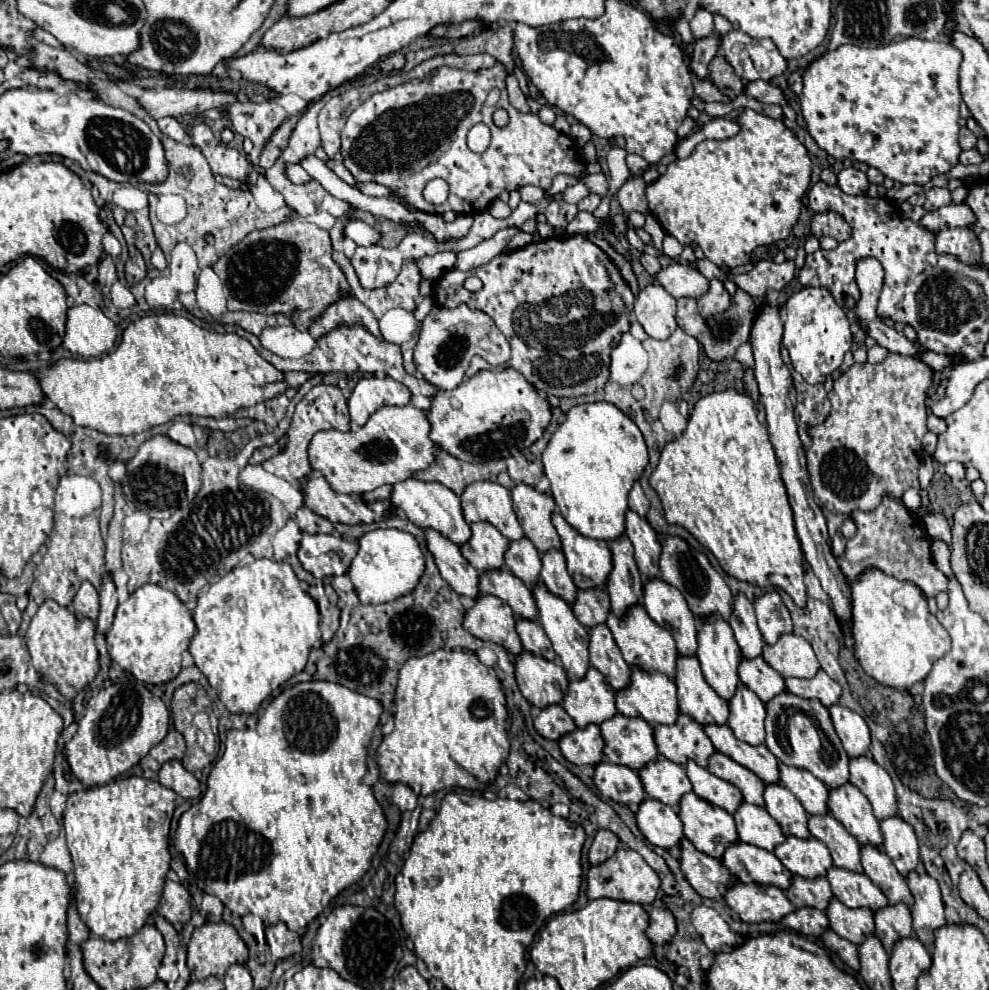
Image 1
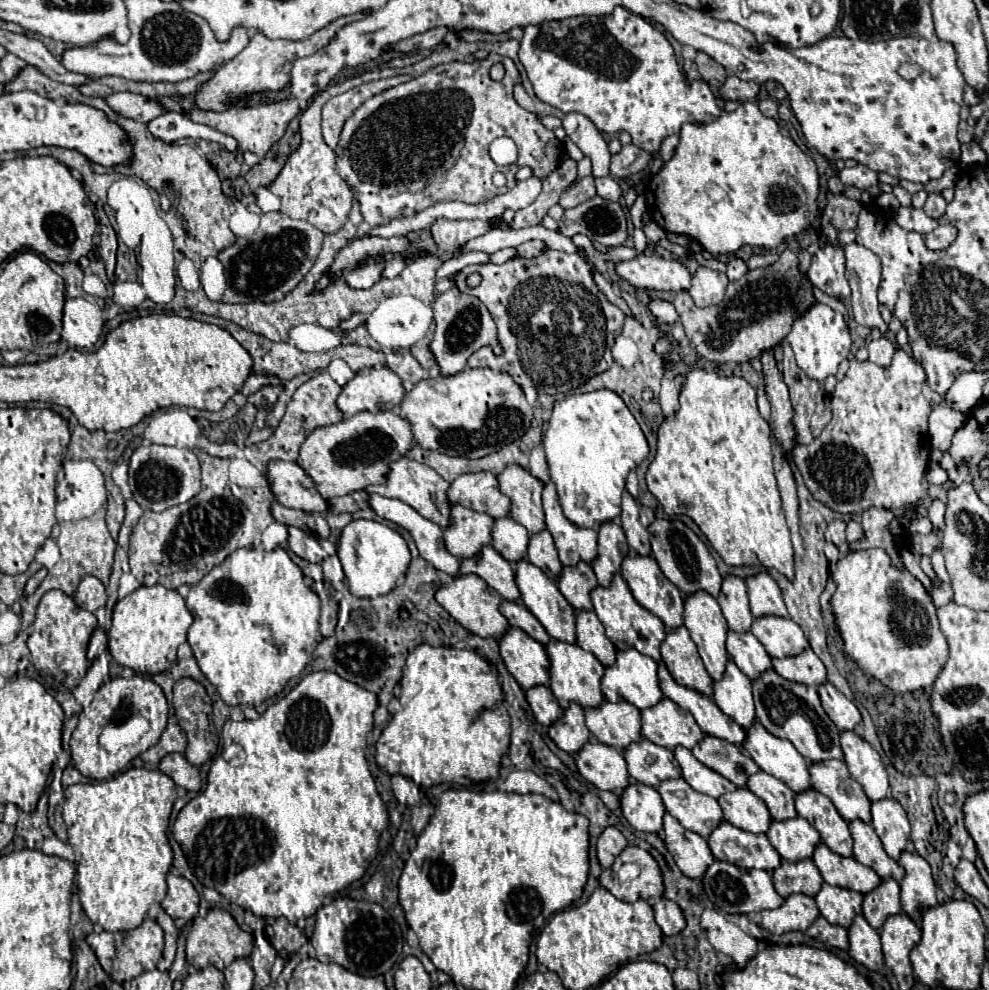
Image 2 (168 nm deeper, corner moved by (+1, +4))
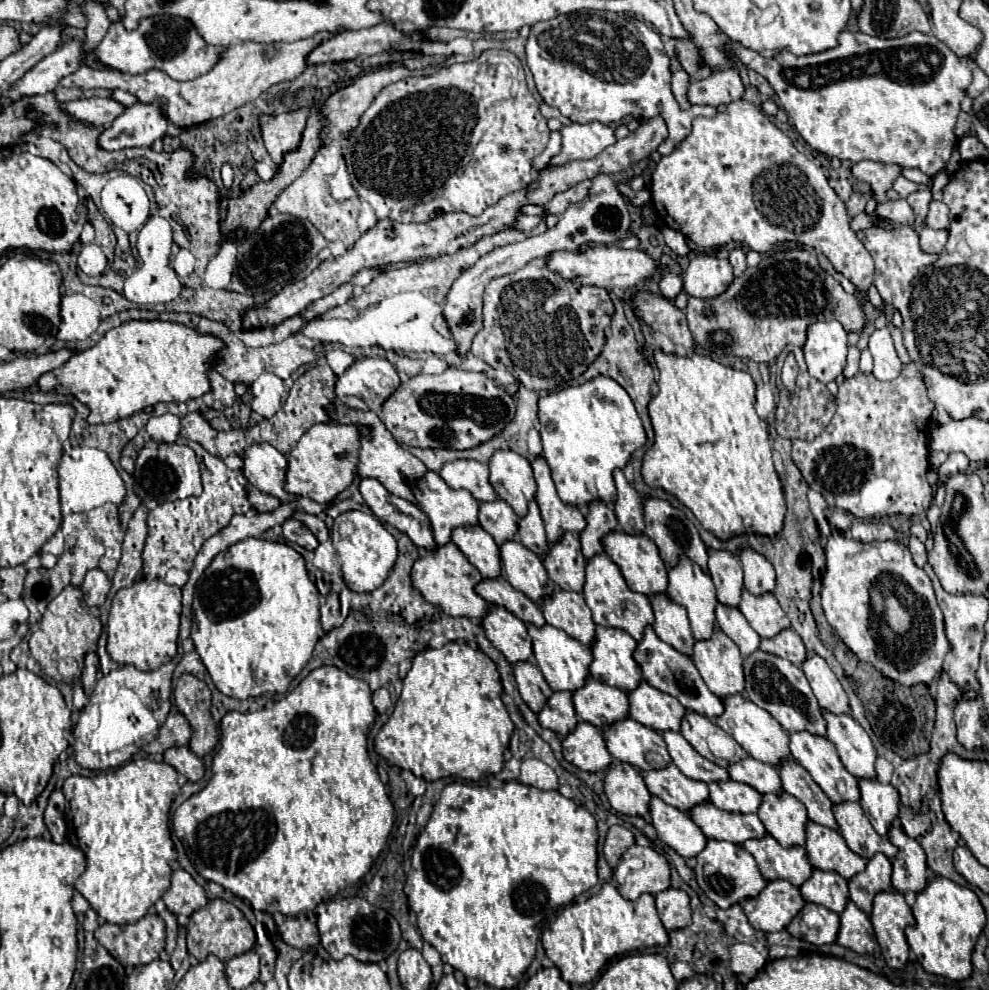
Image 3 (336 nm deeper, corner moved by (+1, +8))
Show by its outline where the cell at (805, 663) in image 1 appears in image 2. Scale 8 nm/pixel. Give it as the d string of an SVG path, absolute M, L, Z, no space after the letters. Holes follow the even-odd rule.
M782 616L754 618L750 632L762 642L766 652L776 658L800 654L808 648L808 640L798 624Z

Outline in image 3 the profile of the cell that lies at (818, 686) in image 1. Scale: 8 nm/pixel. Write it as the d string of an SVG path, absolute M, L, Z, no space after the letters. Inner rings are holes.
M792 628L782 630L774 638L764 638L762 644L760 644L760 648L764 652L770 652L770 654L780 656L784 660L790 660L794 666L802 666L802 662L808 656L808 650L802 644L802 638Z

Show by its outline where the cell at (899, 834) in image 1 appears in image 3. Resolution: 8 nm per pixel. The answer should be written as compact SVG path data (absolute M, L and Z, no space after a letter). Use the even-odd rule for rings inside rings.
M860 780L860 794L860 804L868 814L870 824L882 838L888 838L888 830L898 818L898 790L890 784L880 784L878 780Z

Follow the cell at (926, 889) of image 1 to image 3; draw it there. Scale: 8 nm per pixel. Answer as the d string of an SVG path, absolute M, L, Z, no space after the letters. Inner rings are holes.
M892 826L888 832L890 842L898 848L898 856L892 860L892 886L896 892L922 892L926 880L926 854L922 846L904 834L904 830Z

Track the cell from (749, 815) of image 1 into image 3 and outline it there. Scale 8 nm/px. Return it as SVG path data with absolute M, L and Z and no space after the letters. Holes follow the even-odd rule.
M728 780L728 782L708 784L708 788L710 788L710 802L726 812L756 814L762 804L762 794L758 794L748 784Z

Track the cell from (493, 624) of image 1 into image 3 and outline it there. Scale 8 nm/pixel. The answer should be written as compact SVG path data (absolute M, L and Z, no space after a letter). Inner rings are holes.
M450 542L446 546L428 552L428 556L420 556L412 568L412 584L422 592L424 600L434 606L440 606L448 616L464 616L464 618L484 618L490 612L490 604L476 592L476 586L482 582L482 574L458 552L458 548Z

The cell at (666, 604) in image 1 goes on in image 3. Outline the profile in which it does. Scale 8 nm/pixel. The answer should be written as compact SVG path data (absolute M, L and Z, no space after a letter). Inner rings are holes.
M610 532L604 538L604 548L606 548L606 554L614 560L614 564L618 564L618 568L622 570L622 576L626 578L630 590L640 592L648 598L658 596L658 594L666 594L668 568L662 562L656 544L648 536L644 536L644 534L630 536L630 534L622 534L622 532Z

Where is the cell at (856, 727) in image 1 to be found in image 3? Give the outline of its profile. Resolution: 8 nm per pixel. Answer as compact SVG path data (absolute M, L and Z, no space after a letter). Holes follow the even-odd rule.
M808 652L808 658L802 664L802 670L814 690L814 696L822 704L824 710L832 714L850 714L848 696L834 676L834 672L828 668L828 664L816 656L814 652Z

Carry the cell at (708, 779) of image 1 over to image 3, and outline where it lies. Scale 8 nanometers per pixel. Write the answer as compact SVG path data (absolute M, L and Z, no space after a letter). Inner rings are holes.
M664 732L664 740L668 744L668 752L672 756L672 762L678 766L678 770L692 778L692 780L700 780L700 782L728 782L730 776L724 768L720 768L718 764L702 758L680 732Z

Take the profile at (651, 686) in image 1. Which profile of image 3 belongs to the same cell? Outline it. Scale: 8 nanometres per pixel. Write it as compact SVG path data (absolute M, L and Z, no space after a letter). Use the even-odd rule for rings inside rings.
M596 626L596 642L592 646L594 662L590 676L608 686L632 692L642 682L642 668L634 660L638 642L618 628Z

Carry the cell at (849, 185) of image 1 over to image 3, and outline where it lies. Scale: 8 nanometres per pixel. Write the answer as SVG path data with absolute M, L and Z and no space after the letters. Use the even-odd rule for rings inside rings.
M860 160L852 164L852 176L856 180L868 182L876 194L878 202L886 202L886 190L892 186L892 182L900 176L898 166L894 164L878 164L872 160Z

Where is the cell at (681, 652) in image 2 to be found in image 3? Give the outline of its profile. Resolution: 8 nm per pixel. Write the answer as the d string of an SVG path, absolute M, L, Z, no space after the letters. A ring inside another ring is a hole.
M660 594L652 598L652 610L654 610L654 632L658 638L678 652L692 656L694 654L694 636L690 630L690 622L686 616L686 610L678 604L674 604L666 594Z

